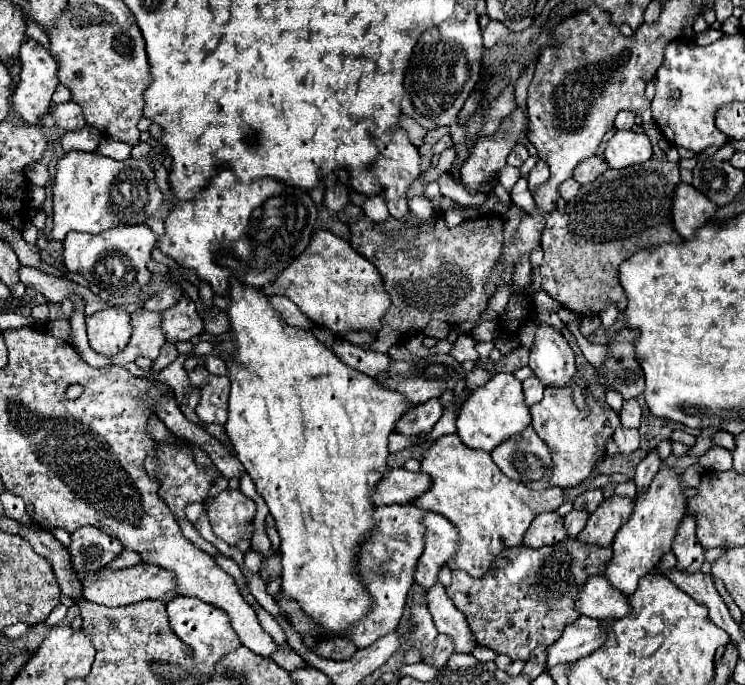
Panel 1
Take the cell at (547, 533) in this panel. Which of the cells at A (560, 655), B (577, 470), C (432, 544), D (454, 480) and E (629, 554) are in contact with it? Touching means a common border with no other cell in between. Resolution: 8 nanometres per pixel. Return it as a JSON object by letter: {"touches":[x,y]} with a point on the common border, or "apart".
{"A":"apart","B":"apart","C":"apart","D":{"touches":[531,522]},"E":"apart"}

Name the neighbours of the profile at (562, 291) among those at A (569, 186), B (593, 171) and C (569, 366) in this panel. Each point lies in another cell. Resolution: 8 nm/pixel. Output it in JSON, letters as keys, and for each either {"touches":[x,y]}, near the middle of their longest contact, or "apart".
{"A":{"touches":[576,195]},"B":{"touches":[597,177]},"C":"apart"}

